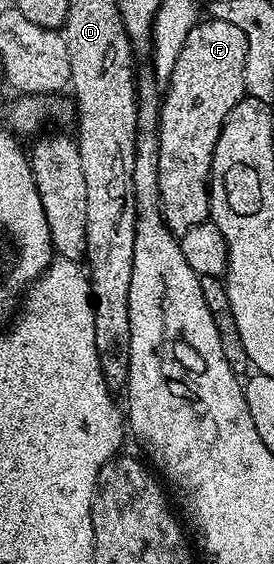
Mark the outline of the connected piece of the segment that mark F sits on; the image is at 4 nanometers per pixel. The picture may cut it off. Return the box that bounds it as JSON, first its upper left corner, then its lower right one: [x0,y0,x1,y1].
[158,17,246,236]

